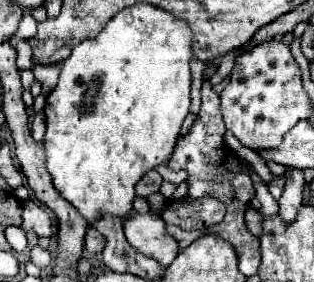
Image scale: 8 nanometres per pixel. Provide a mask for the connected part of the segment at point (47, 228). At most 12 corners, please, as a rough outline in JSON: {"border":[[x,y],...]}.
{"border":[[23,203],[23,229],[37,237],[53,235],[53,221],[45,207]]}

